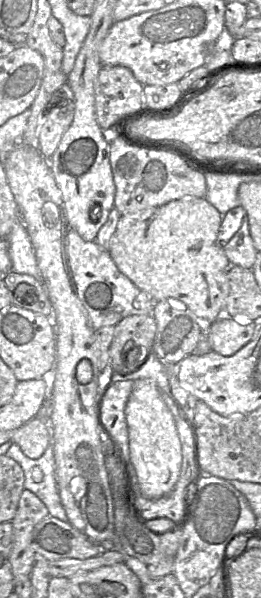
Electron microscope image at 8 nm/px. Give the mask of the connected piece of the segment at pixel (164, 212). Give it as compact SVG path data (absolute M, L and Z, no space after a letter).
M184 197L181 199L172 200L158 207L147 208L135 213L125 214L120 217L116 231L111 238L109 253L119 271L127 276L140 290L147 293L155 302L168 298L179 300L195 314L202 324L210 325L225 315L224 309L230 291L228 271L231 264L226 257L223 246L220 245L218 239L218 233L222 223L222 216L223 215L210 202L208 202L205 197Z

